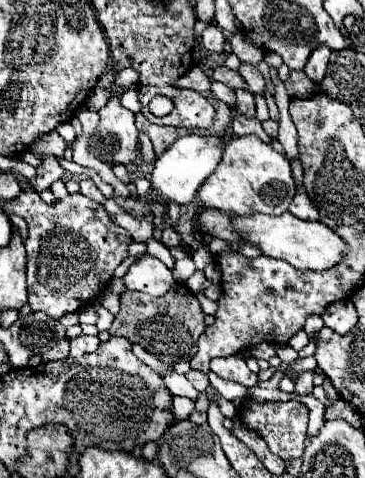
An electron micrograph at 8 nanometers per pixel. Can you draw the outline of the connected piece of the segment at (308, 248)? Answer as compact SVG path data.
M285 212L283 216L253 214L249 218L233 218L237 232L247 244L259 246L265 256L281 258L299 270L329 270L337 266L349 252L349 246L323 222L309 222Z

